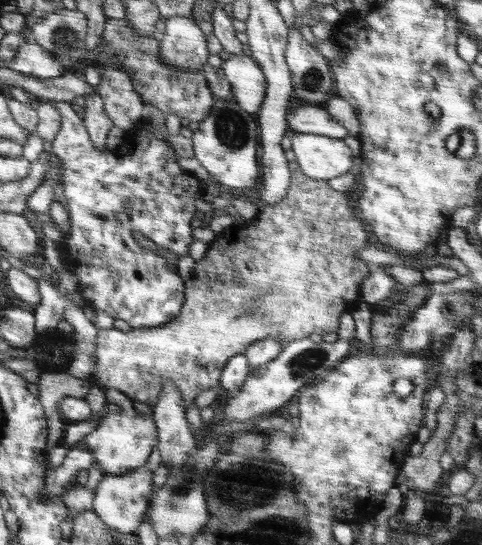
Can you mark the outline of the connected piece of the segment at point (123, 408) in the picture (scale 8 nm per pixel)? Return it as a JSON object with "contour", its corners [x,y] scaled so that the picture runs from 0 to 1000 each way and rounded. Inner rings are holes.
{"contour":[[[222,712],[218,723],[222,741],[245,741],[249,752],[207,765],[201,785],[178,798],[176,815],[189,826],[197,851],[218,873],[268,868],[272,862],[284,862],[299,855],[320,818],[328,818],[330,806],[326,806],[322,769],[313,761],[297,763],[297,758],[284,756],[276,747],[276,738],[255,727],[251,717]]]}

